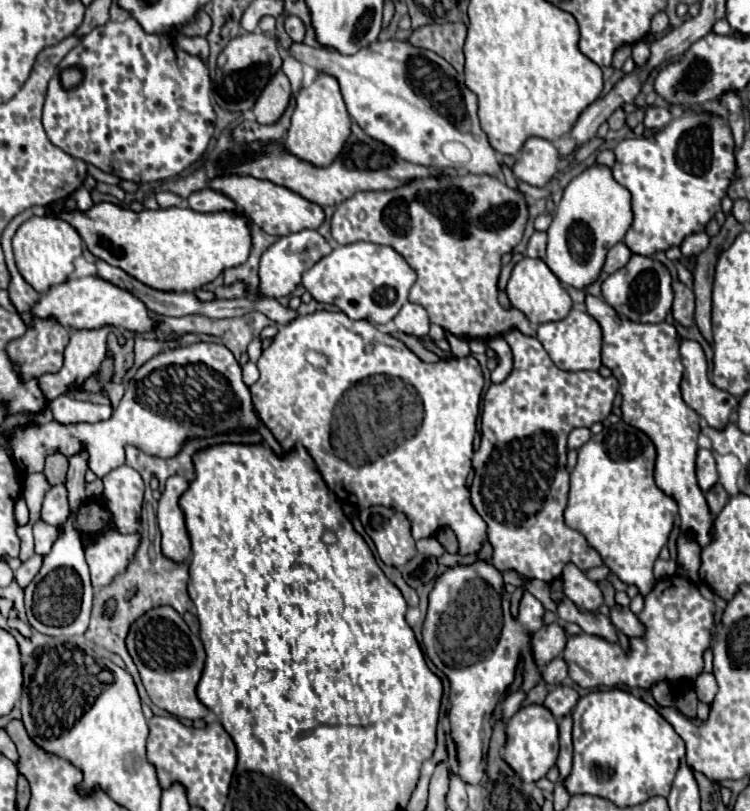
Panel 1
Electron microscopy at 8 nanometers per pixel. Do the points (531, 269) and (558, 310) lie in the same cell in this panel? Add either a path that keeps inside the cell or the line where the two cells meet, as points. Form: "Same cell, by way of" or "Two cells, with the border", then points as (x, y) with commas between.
Same cell, by way of (546, 287)

